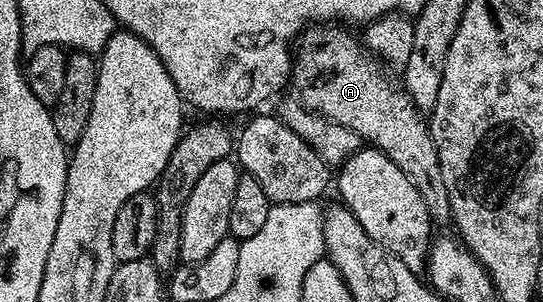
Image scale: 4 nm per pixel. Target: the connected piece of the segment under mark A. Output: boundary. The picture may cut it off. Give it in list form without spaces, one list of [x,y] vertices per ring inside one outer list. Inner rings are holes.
[[[311,25],[302,32],[296,43],[296,50],[292,55],[292,87],[294,83],[295,89],[298,90],[298,92],[296,92],[298,102],[304,104],[309,111],[315,111],[317,115],[323,115],[325,119],[331,119],[333,123],[339,123],[348,129],[352,129],[356,134],[358,134],[359,140],[366,142],[367,139],[367,141],[370,142],[367,144],[369,144],[371,148],[383,151],[383,153],[386,154],[386,158],[393,161],[394,167],[396,169],[400,169],[400,173],[404,177],[408,177],[408,181],[414,186],[414,188],[416,188],[418,197],[424,201],[424,205],[426,206],[427,216],[429,216],[433,222],[435,219],[438,223],[449,224],[451,222],[451,218],[450,206],[448,205],[448,188],[444,186],[444,177],[440,177],[440,157],[436,157],[436,145],[432,141],[432,133],[430,132],[430,125],[427,116],[423,114],[423,112],[419,111],[418,106],[410,100],[410,94],[407,93],[405,87],[399,85],[395,80],[394,84],[393,81],[386,76],[386,74],[388,74],[387,68],[383,66],[383,64],[379,62],[371,52],[366,50],[363,40],[359,38],[359,36],[357,39],[357,37],[350,31],[353,30],[347,29],[342,25]]]

